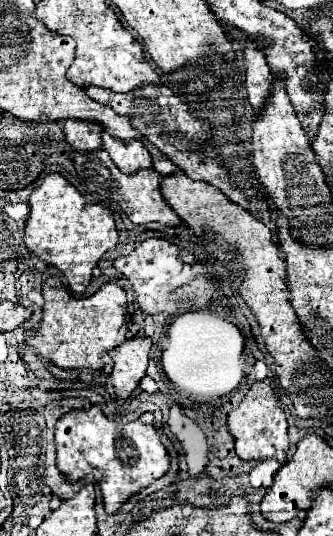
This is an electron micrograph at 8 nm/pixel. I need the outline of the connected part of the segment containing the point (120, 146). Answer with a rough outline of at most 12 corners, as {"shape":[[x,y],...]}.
{"shape":[[102,131],[116,167],[124,173],[152,167],[142,141],[122,141]]}

